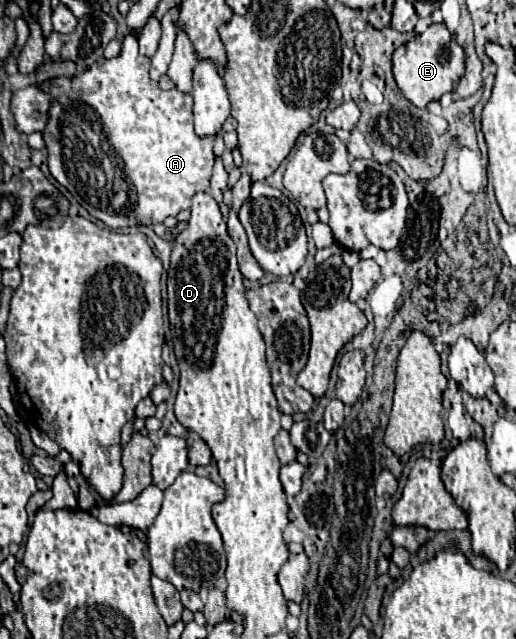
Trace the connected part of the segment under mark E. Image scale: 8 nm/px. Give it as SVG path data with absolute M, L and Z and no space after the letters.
M443 23L429 25L427 31L415 35L393 53L393 77L403 97L415 107L427 107L431 101L439 101L443 93L449 93L459 77L465 73L465 53L455 37Z

